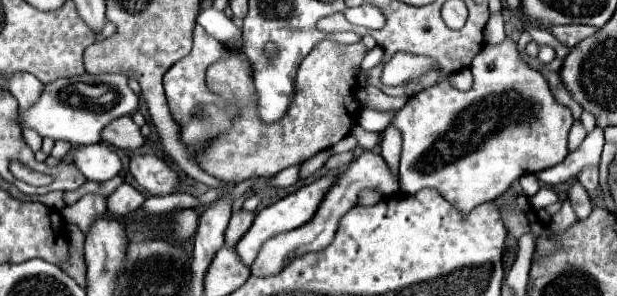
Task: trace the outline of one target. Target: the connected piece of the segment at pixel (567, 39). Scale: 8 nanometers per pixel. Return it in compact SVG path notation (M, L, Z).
M558 25L552 29L552 35L566 47L574 47L580 41L584 41L586 37L594 35L598 31L598 27L590 27L590 25Z

